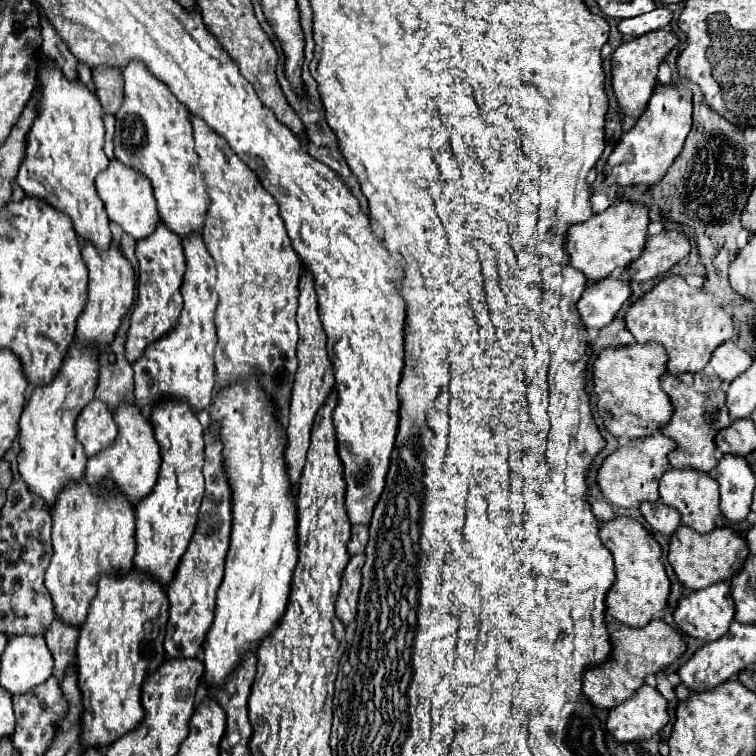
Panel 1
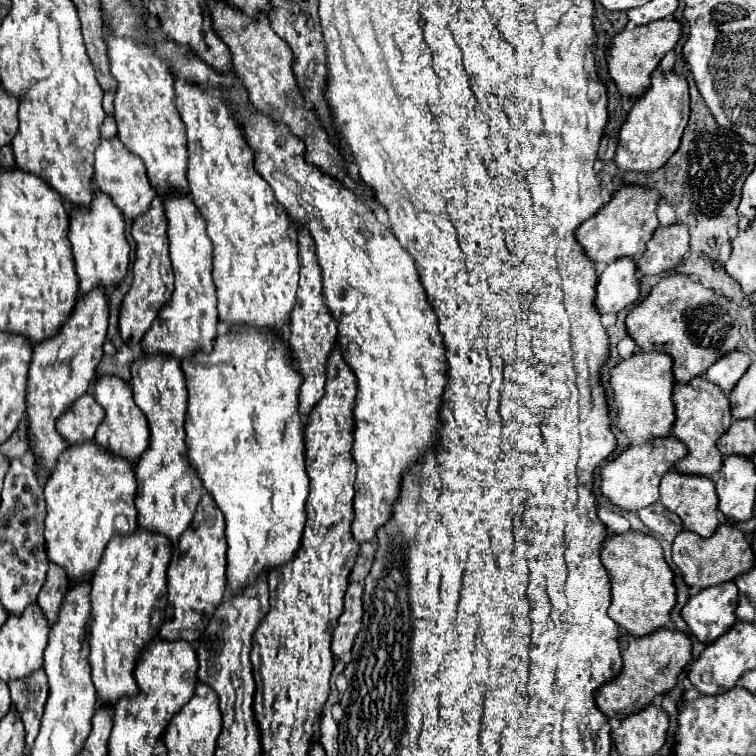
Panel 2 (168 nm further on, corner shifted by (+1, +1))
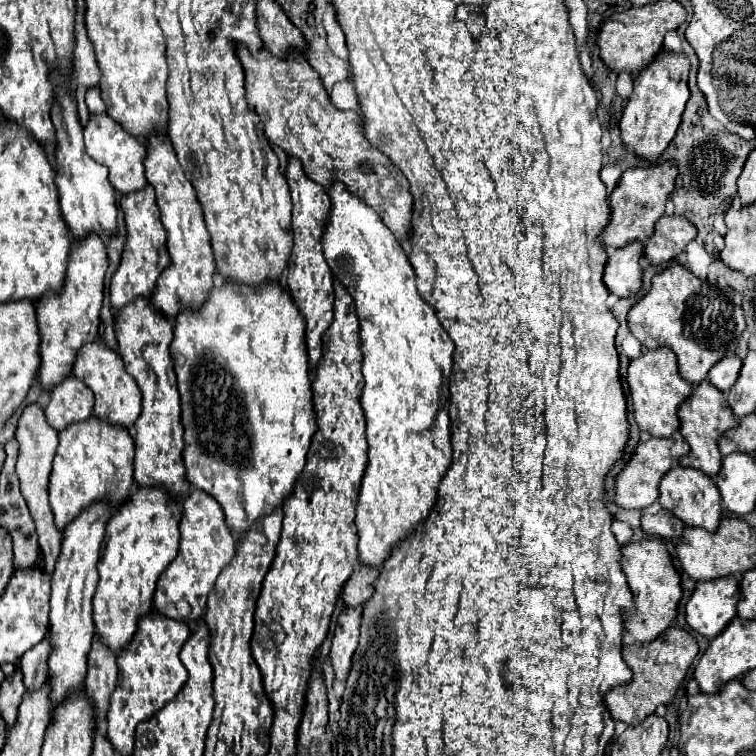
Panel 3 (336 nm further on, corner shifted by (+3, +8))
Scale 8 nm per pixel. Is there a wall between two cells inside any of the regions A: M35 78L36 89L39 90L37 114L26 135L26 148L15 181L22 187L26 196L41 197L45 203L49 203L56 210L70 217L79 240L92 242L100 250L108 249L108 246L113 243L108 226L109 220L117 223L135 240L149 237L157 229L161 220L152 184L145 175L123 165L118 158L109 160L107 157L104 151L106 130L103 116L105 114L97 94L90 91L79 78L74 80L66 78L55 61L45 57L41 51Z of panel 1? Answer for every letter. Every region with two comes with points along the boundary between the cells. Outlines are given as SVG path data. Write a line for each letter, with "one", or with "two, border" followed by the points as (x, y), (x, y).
A: two, border (109, 160), (107, 166), (94, 179), (97, 195), (101, 199), (109, 219)

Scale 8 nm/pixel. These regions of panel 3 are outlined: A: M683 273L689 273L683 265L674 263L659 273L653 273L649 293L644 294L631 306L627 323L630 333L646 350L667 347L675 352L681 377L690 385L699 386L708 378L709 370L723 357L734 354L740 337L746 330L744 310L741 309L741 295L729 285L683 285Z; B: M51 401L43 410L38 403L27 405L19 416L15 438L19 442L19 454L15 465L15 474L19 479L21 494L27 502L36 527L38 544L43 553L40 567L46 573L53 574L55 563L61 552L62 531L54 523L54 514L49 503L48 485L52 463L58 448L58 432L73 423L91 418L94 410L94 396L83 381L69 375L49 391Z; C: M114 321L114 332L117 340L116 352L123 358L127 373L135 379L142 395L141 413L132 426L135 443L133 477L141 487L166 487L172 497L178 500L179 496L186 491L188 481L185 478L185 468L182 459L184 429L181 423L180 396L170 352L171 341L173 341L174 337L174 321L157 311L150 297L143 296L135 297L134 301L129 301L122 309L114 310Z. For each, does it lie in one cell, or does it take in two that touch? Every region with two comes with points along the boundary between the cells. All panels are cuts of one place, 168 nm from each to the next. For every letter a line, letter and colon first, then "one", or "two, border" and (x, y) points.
A: one
B: two, border (44, 410), (45, 420), (57, 432)
C: one

